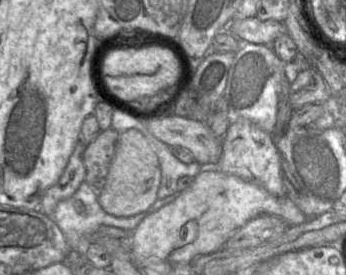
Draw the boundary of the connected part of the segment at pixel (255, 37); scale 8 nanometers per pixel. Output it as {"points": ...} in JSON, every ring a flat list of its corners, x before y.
{"points":[[257,17,231,20,227,30,244,42,267,46,271,46,282,33,287,33,284,22,261,21]]}

